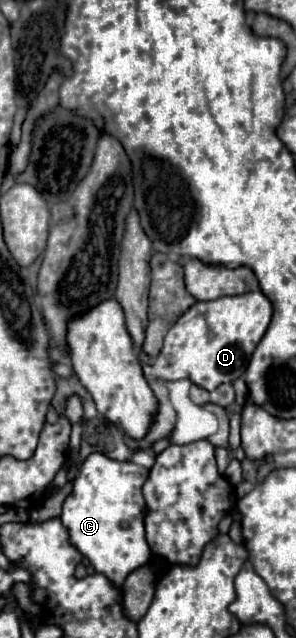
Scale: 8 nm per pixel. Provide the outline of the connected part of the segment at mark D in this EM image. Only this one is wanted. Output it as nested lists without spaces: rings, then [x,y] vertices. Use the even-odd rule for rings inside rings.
[[[261,291],[199,301],[167,331],[161,353],[145,365],[145,373],[161,381],[189,379],[207,391],[213,391],[221,383],[233,383],[245,373],[257,343],[271,323],[271,315],[273,307]]]

